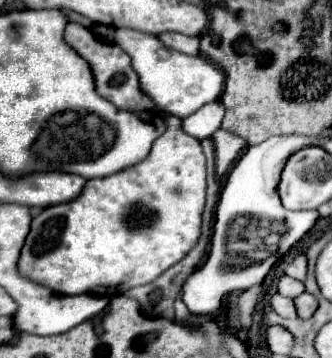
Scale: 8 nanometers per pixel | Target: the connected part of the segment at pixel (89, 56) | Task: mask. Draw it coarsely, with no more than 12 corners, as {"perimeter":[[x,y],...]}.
{"perimeter":[[92,29],[64,41],[88,61],[96,93],[118,109],[148,111],[130,55]]}

